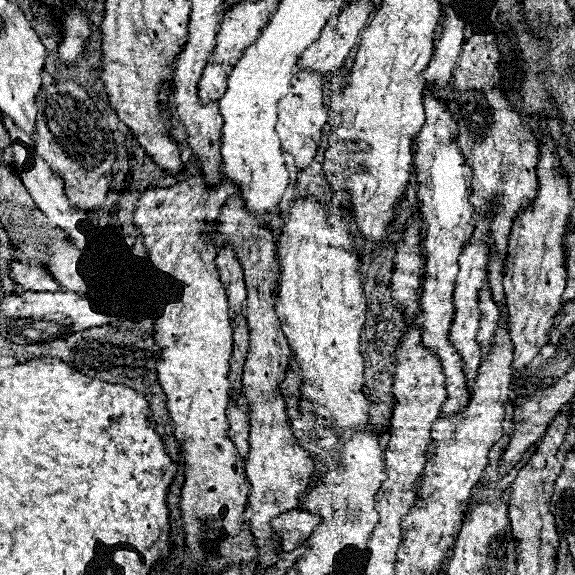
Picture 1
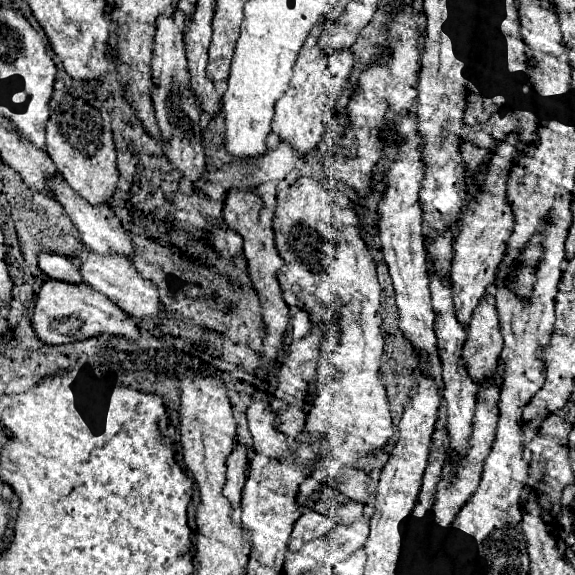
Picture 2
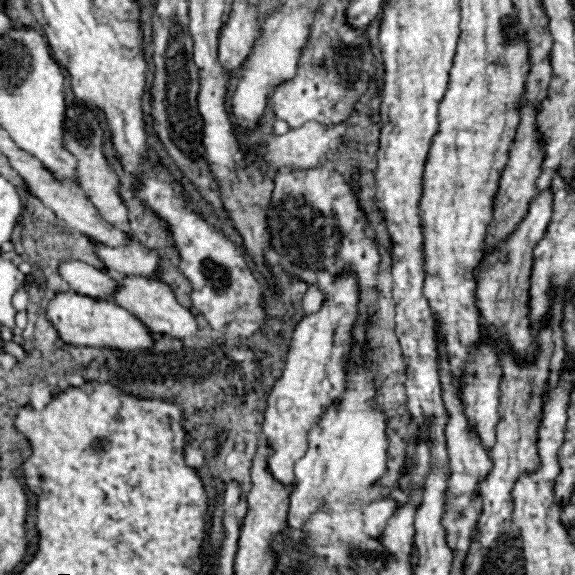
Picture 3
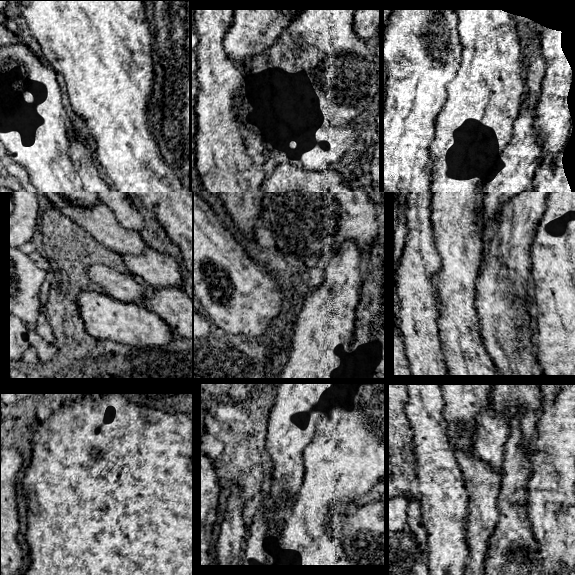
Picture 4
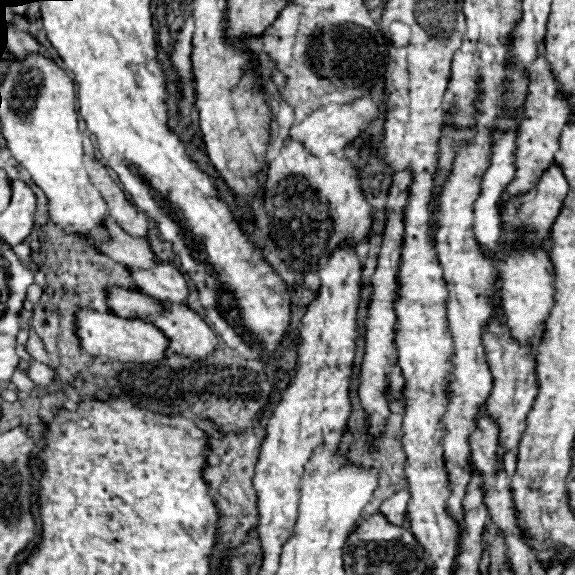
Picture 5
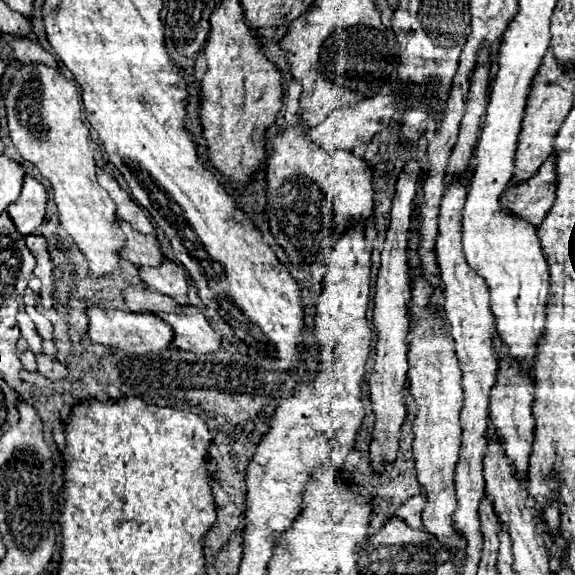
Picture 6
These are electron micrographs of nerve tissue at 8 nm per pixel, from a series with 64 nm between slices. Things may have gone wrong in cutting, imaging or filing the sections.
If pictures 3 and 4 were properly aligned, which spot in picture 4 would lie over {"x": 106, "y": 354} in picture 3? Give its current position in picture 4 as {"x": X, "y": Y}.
{"x": 121, "y": 345}

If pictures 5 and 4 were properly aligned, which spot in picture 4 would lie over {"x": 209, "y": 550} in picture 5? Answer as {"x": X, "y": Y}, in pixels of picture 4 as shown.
{"x": 218, "y": 520}

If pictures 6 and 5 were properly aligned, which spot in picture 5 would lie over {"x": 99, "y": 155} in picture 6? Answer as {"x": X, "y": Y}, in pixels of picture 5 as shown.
{"x": 97, "y": 156}

